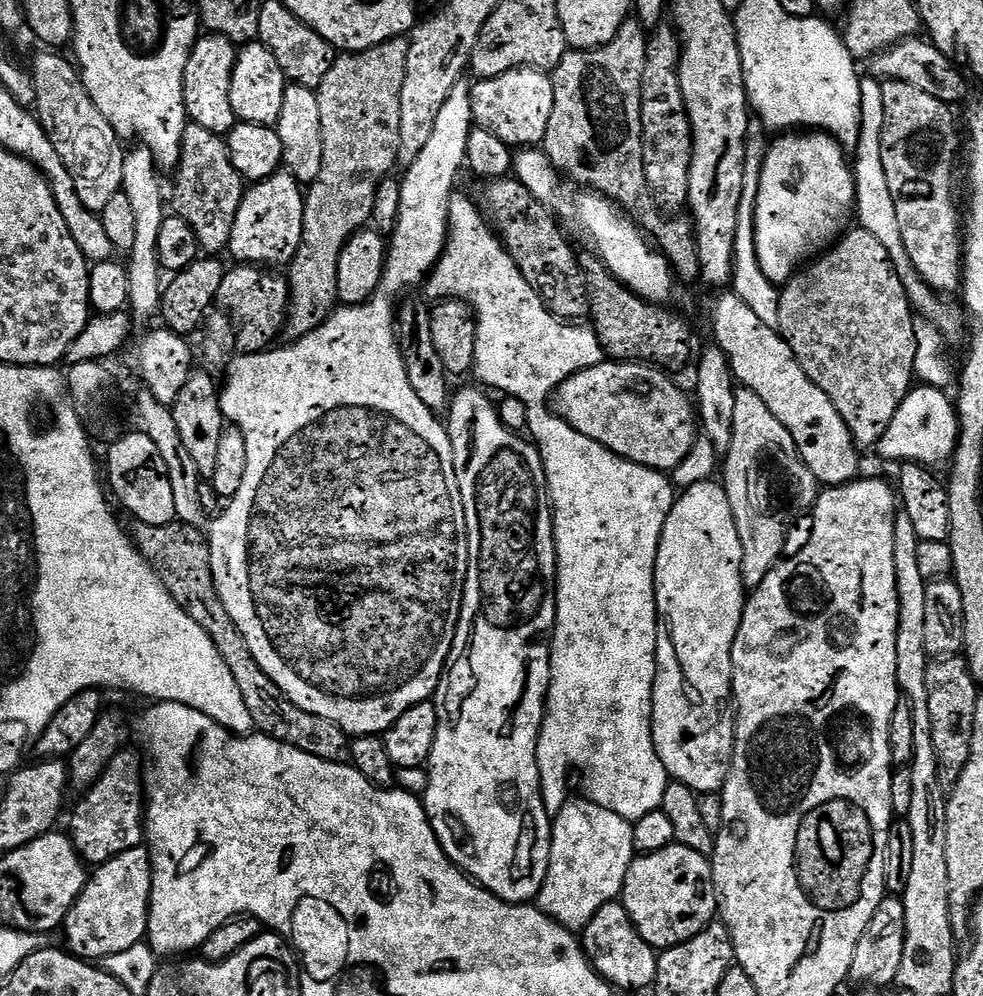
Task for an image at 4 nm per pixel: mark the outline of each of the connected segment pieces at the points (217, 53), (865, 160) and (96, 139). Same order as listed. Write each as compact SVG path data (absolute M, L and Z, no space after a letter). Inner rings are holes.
M204 34L197 39L186 62L184 105L188 111L188 119L191 123L206 126L206 130L223 137L227 137L238 123L234 106L230 106L230 82L234 74L237 51L237 45L225 36Z
M872 76L861 79L860 93L862 94L862 118L860 119L859 142L854 149L854 171L856 173L856 204L854 210L859 227L870 231L882 246L888 250L891 262L898 272L902 286L907 293L913 309L934 324L945 339L952 340L964 332L964 314L959 305L952 306L939 293L933 291L922 279L913 266L912 260L902 240L902 230L899 227L897 210L894 207L893 194L887 185L886 172L882 165L881 138L885 126L885 111L881 83Z
M40 50L30 63L36 102L34 115L46 130L58 158L66 162L66 170L74 178L78 198L82 198L84 207L99 214L110 203L114 194L124 186L125 149L115 130L102 118L102 110L94 106L94 98L86 90L80 69L71 59L68 60L56 50Z

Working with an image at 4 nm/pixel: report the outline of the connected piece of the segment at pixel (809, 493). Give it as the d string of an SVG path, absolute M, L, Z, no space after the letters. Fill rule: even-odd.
M740 386L734 402L734 442L722 460L722 483L734 510L738 538L742 542L744 587L756 588L785 555L788 527L815 505L818 481L805 466L790 438L790 430L770 414L766 402L754 390Z

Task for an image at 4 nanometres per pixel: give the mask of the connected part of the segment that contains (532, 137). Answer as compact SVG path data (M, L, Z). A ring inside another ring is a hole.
M515 68L489 80L476 80L472 89L472 118L475 127L490 130L513 150L543 145L546 126L554 111L554 86L551 75L539 68Z

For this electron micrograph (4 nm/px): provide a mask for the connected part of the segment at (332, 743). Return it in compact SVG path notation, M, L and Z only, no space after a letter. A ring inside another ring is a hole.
M139 522L131 526L130 539L142 558L156 571L178 606L186 610L186 614L190 614L190 618L194 618L194 622L198 622L198 626L202 626L218 646L222 660L230 666L229 673L234 674L234 682L238 682L238 690L242 690L242 702L246 702L246 710L250 710L253 725L279 744L289 744L306 754L314 754L314 758L335 764L349 763L352 746L348 733L334 722L294 706L294 702L290 702L290 698L286 698L286 694L282 694L282 690L278 690L275 682L265 674L262 666L254 662L254 654L250 654L250 646L246 646L242 630L234 626L234 618L230 618L230 614L226 614L226 606L222 606L212 573L212 549L207 538L194 526L181 522L163 524L160 528Z

